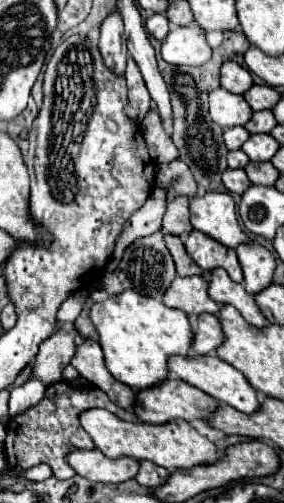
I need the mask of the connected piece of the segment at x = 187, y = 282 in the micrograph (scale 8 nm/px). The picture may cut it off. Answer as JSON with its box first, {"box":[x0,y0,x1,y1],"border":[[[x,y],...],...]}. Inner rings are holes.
{"box":[162,276,220,316],"border":[[[176,276],[170,288],[164,292],[162,302],[170,308],[178,308],[188,316],[196,316],[202,312],[218,314],[220,304],[216,304],[210,296],[206,296],[208,282],[204,276]]]}

